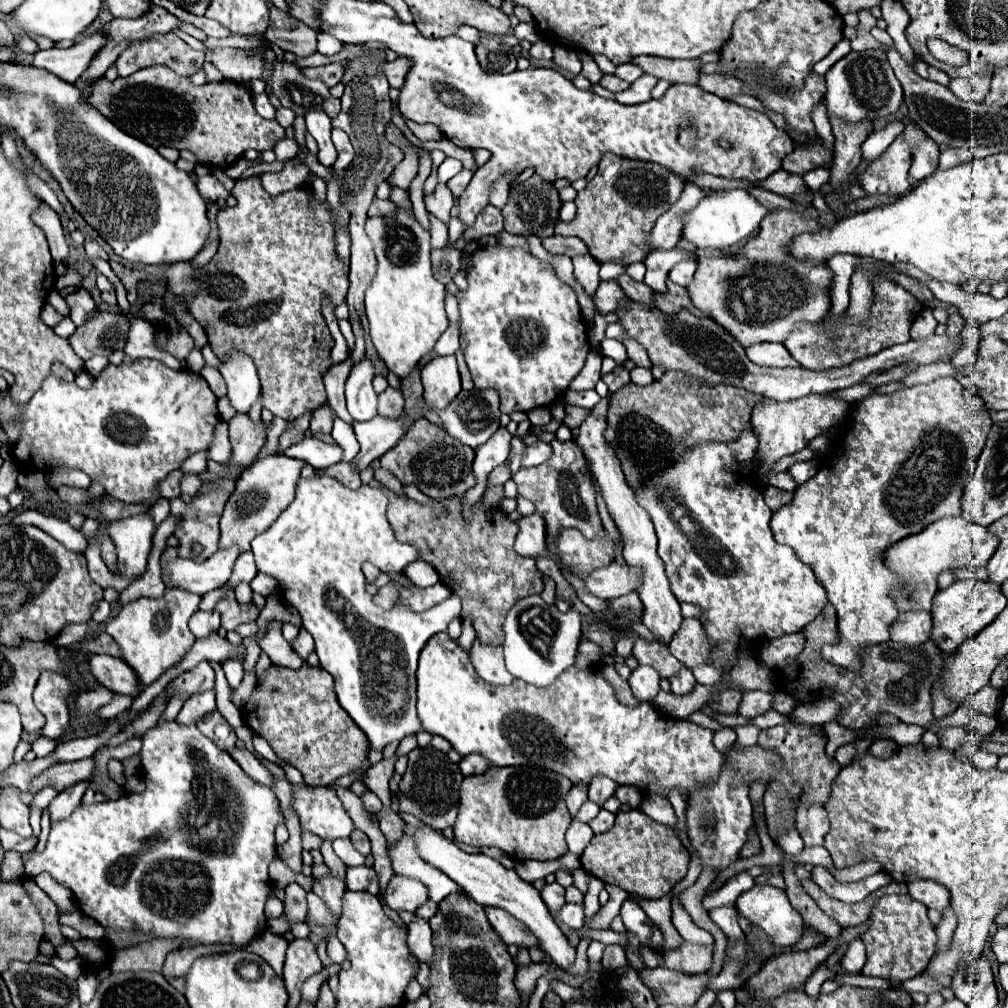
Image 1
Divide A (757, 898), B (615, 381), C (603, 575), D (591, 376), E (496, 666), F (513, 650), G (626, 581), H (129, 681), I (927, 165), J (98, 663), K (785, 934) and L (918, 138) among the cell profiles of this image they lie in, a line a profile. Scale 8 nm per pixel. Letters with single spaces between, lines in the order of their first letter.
A K
B
C G
D
E
F
H J
I L

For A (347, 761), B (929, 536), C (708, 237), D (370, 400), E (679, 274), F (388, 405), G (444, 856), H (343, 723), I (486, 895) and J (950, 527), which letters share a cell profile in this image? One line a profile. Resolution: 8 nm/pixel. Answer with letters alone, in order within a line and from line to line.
A H
B J
C
D
E
F
G I

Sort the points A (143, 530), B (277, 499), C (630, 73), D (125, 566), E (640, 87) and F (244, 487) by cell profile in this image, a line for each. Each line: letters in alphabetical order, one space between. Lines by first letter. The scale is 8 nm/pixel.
A D
B F
C
E

